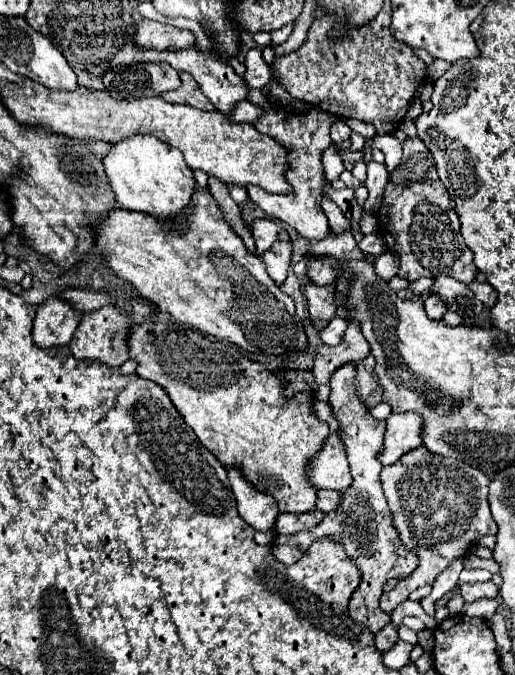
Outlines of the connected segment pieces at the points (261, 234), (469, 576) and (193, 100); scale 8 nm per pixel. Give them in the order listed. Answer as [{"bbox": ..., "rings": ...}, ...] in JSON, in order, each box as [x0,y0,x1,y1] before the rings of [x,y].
[{"bbox":[252,218,288,256],"rings":[[[260,218],[252,222],[252,236],[256,242],[256,254],[262,256],[266,250],[270,250],[270,246],[276,240],[288,240],[288,234],[274,222],[268,218]]]},{"bbox":[460,570,492,584],"rings":[[[462,570],[462,574],[460,574],[460,584],[464,584],[464,582],[486,582],[486,580],[490,580],[492,578],[492,572],[488,572],[488,570]]]},{"bbox":[162,72,214,110],"rings":[[[180,72],[180,80],[182,80],[182,86],[178,90],[162,94],[162,98],[166,102],[172,102],[172,104],[190,104],[190,106],[200,108],[200,110],[214,110],[212,102],[202,94],[198,82],[194,82],[194,78],[190,74]]]}]

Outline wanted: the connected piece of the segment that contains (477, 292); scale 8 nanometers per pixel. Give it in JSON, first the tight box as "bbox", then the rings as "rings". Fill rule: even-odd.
{"bbox":[468,282,498,306],"rings":[[[470,282],[468,288],[474,292],[474,296],[476,296],[480,302],[484,302],[484,306],[494,306],[494,304],[496,304],[498,294],[496,294],[496,290],[494,290],[488,282],[484,282],[484,284],[480,284],[480,282]]]}

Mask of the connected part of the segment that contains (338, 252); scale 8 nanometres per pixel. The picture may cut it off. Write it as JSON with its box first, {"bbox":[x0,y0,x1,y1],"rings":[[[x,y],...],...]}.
{"bbox":[310,230,374,262],"rings":[[[350,230],[340,232],[340,234],[330,232],[324,240],[312,244],[310,250],[314,250],[314,254],[328,254],[328,256],[334,256],[334,258],[340,258],[340,260],[362,260],[362,258],[368,258],[370,262],[374,260],[372,256],[366,256],[358,248]]]}

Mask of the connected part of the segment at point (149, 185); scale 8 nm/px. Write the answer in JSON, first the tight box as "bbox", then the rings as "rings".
{"bbox":[102,136,196,222],"rings":[[[134,136],[114,144],[102,162],[116,194],[116,202],[122,208],[142,212],[164,222],[174,222],[184,216],[184,210],[196,190],[196,180],[192,170],[186,166],[182,152],[166,146],[154,136]]]}

